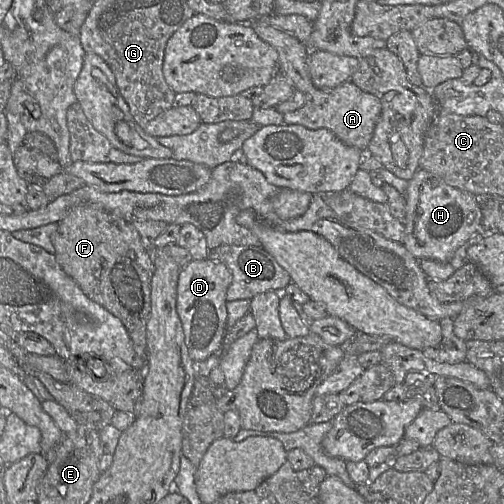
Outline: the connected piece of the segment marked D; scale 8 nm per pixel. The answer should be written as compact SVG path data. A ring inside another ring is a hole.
M210 258L190 261L180 269L177 282L176 311L182 323L184 341L190 358L195 362L219 354L227 330L226 293L232 273L221 261Z

